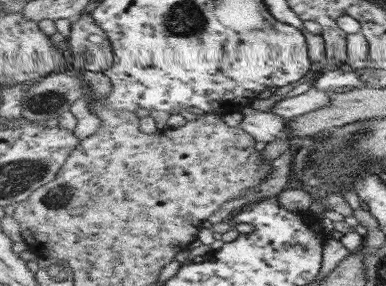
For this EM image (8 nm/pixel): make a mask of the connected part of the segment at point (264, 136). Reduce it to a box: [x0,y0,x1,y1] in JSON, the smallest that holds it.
[238,105,286,145]

